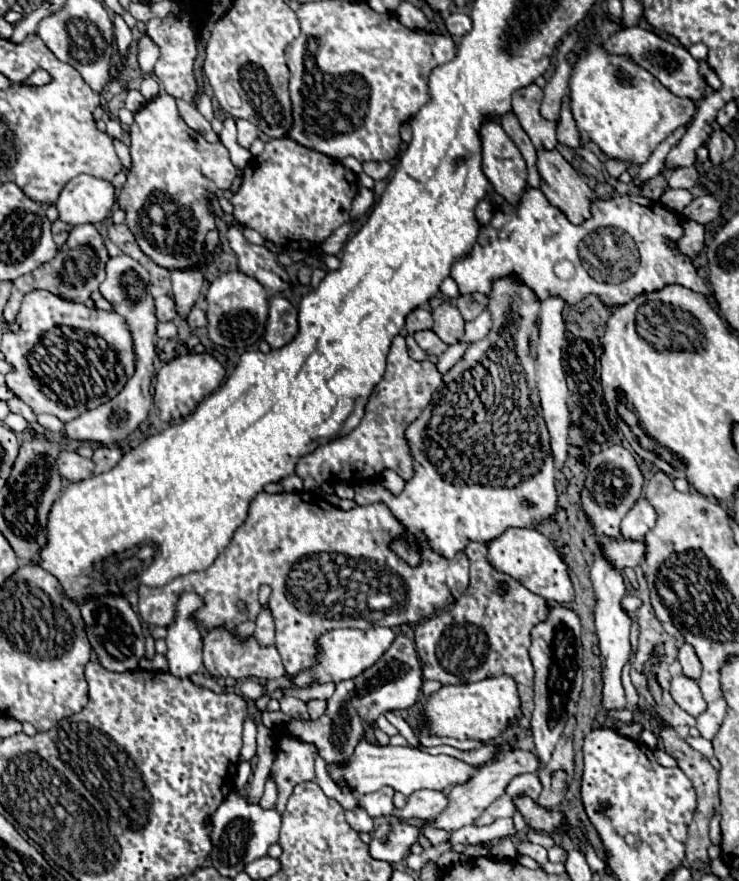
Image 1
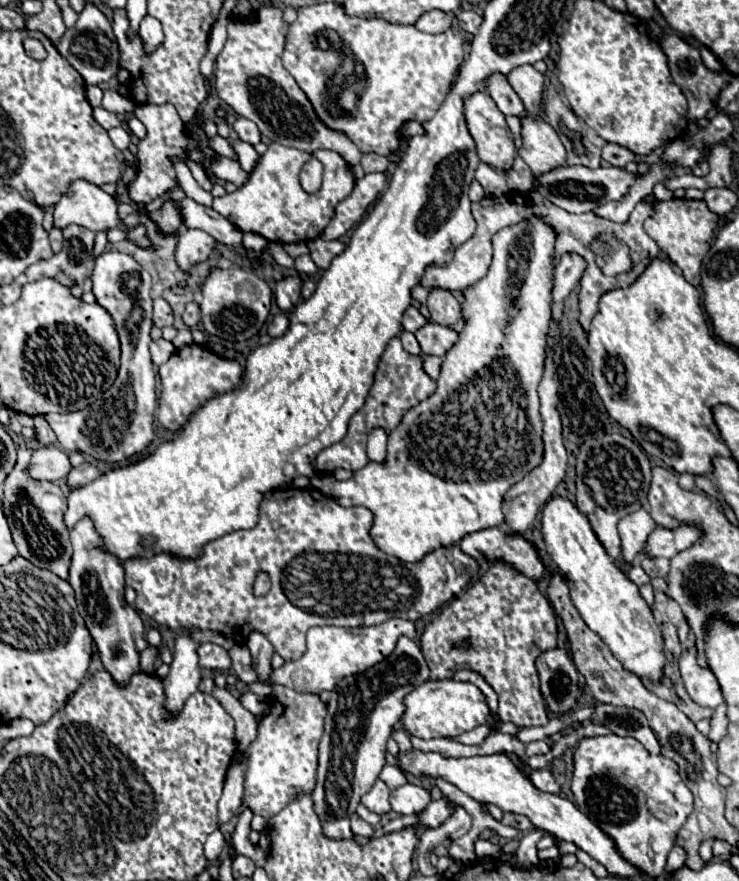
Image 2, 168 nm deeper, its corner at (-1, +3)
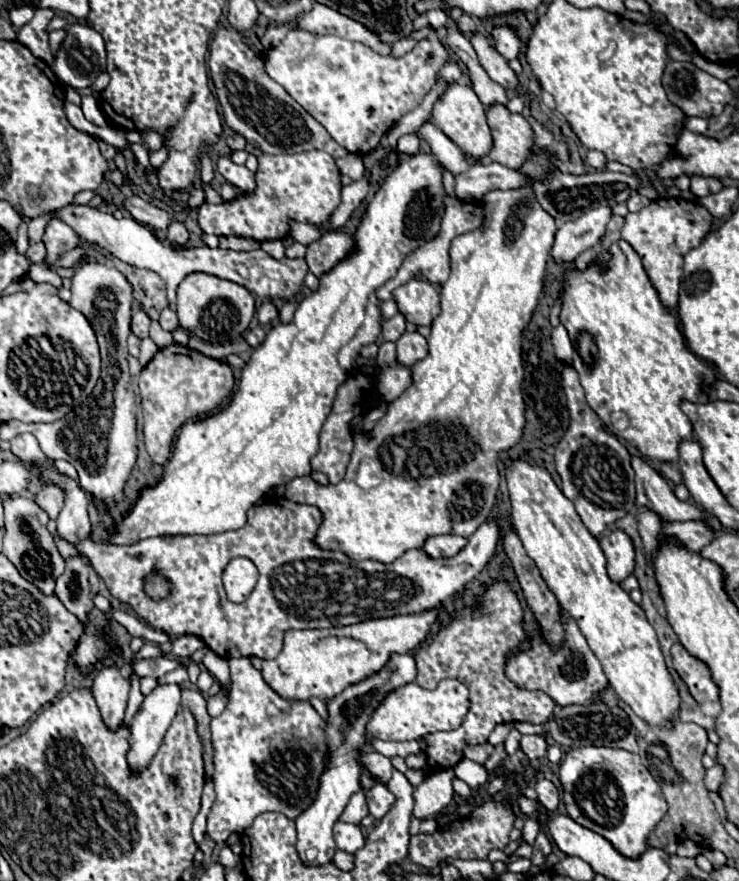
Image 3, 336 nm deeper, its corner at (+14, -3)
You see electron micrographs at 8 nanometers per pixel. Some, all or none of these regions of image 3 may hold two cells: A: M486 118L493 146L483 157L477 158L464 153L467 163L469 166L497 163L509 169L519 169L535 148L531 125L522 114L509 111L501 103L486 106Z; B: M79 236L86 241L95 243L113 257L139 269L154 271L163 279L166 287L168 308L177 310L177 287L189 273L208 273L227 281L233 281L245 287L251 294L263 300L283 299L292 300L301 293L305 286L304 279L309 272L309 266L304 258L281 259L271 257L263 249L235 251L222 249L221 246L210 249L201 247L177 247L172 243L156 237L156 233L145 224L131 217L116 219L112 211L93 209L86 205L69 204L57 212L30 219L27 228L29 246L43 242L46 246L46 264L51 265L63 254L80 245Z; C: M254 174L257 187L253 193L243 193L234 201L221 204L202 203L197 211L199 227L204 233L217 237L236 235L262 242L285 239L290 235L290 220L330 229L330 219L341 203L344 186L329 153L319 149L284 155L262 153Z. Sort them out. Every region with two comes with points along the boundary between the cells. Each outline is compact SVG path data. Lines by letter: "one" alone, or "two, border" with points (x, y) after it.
A: one
B: two, border (78, 236), (60, 217), (53, 216), (45, 225), (41, 238), (42, 241)
C: one

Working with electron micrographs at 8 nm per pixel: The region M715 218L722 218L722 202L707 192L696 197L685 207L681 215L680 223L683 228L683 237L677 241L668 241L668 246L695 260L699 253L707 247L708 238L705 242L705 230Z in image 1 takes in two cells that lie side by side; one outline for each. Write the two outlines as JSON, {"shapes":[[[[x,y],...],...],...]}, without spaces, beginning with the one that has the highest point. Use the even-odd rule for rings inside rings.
{"shapes":[[[[705,192],[685,207],[681,217],[709,227],[709,222],[713,222],[715,218],[722,218],[722,202],[712,194]]],[[[681,217],[680,223],[683,228],[683,237],[678,238],[677,241],[668,241],[668,246],[693,261],[707,247],[708,238],[705,242],[705,230],[708,230],[708,227],[684,217]]]]}

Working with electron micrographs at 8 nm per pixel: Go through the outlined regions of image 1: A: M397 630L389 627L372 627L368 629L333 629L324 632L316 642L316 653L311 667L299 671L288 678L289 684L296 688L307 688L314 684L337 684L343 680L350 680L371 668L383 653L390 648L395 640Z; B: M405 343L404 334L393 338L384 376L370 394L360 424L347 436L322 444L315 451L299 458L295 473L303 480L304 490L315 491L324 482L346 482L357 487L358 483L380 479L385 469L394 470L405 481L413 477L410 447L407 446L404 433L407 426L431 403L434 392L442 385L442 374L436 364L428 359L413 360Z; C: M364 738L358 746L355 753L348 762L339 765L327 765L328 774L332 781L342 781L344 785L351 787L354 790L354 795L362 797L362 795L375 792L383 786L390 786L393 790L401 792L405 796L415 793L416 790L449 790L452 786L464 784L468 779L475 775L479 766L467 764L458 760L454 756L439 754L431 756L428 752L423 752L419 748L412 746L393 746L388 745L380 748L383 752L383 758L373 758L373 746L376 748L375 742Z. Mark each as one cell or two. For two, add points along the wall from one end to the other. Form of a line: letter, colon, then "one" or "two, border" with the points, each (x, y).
A: one
B: one
C: one

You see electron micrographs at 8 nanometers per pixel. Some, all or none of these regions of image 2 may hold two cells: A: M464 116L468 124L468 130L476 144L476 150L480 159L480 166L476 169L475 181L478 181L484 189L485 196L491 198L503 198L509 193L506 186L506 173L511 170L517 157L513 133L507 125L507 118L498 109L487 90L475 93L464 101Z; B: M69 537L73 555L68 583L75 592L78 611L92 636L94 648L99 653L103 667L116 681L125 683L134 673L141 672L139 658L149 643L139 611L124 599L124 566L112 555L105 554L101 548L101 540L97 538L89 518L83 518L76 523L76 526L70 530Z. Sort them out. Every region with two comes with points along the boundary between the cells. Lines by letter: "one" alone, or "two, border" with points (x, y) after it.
A: two, border (481, 162), (485, 162), (505, 174)
B: one

